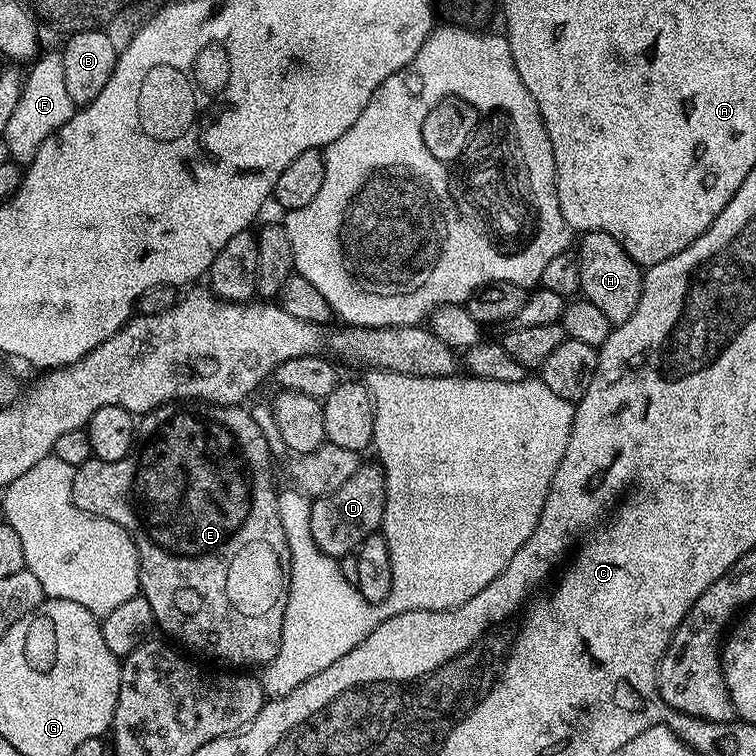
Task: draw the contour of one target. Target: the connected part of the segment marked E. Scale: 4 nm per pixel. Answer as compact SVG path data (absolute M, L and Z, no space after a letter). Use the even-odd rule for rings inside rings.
M165 406L147 413L139 421L138 439L126 458L118 462L102 462L93 458L77 466L72 479L72 496L78 502L84 502L84 499L92 500L97 496L100 499L95 508L98 515L114 521L132 534L136 552L140 556L140 592L146 602L150 602L152 619L157 629L161 628L166 635L173 636L168 637L173 641L181 640L189 653L201 652L204 656L213 656L220 663L217 665L227 666L232 670L256 670L270 663L278 654L278 646L282 642L284 611L288 601L288 583L291 580L291 554L287 548L286 534L283 533L282 524L279 522L278 494L276 490L272 490L272 480L268 474L270 449L260 429L261 421L255 420L250 413L243 412L243 407L216 406L211 409L214 419L232 420L229 424L219 424L216 420L207 420L206 417L195 416L192 412L175 412L176 410L175 407Z

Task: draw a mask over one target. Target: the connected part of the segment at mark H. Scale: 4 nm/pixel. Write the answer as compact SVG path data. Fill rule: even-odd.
M586 232L579 240L580 292L583 299L594 302L594 306L598 306L602 314L606 314L613 326L626 322L626 318L634 314L634 306L638 306L644 281L641 265L636 264L634 258L630 258L630 254L626 254L626 250L622 250L622 246L618 246L618 242L610 238L610 234Z

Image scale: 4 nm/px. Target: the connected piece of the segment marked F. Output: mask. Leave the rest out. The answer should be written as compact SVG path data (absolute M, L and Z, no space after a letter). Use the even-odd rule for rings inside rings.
M59 51L43 53L32 65L31 72L25 79L18 100L18 106L2 133L2 143L7 155L19 164L27 164L36 156L42 142L50 134L59 130L66 122L70 122L74 105L70 93L66 91L66 74L64 73L64 57Z

